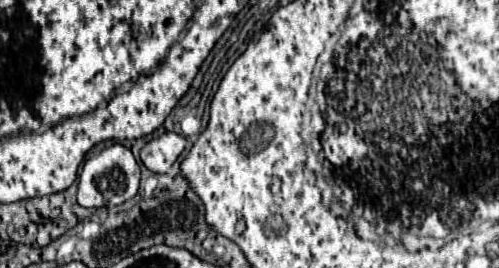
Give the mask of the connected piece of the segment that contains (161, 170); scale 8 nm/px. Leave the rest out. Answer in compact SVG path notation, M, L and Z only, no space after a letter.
M166 132L154 140L150 140L142 150L140 150L140 160L144 166L154 172L154 174L166 174L172 164L178 160L178 156L186 148L186 138L176 134L176 132Z

